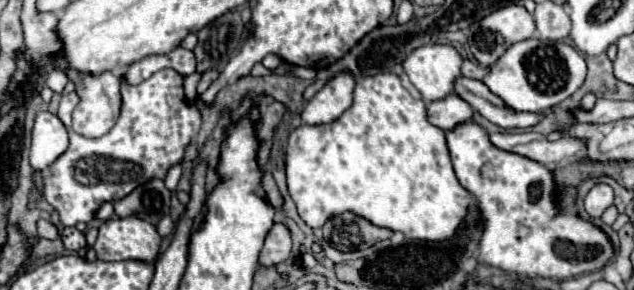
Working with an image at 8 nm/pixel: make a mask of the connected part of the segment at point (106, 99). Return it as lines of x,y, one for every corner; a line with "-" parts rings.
67,70
67,76
79,86
77,94
81,96
81,102
77,104
75,112
73,112
73,130
85,138
99,138
103,134
107,134
107,130
111,130
111,126
115,126
115,122
119,120
121,114
121,78
113,72
105,72
99,76
79,76
73,70

